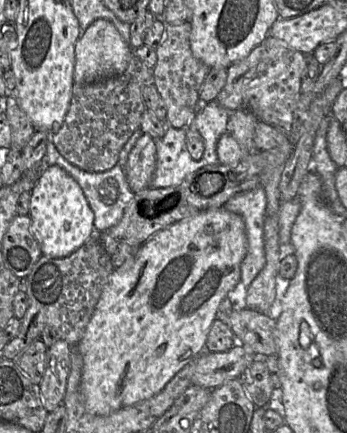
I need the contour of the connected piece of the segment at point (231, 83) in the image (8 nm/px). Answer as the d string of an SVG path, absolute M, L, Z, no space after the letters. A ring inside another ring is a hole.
M264 40L242 60L227 68L227 79L216 100L229 111L243 107L243 92L256 73L264 54Z

